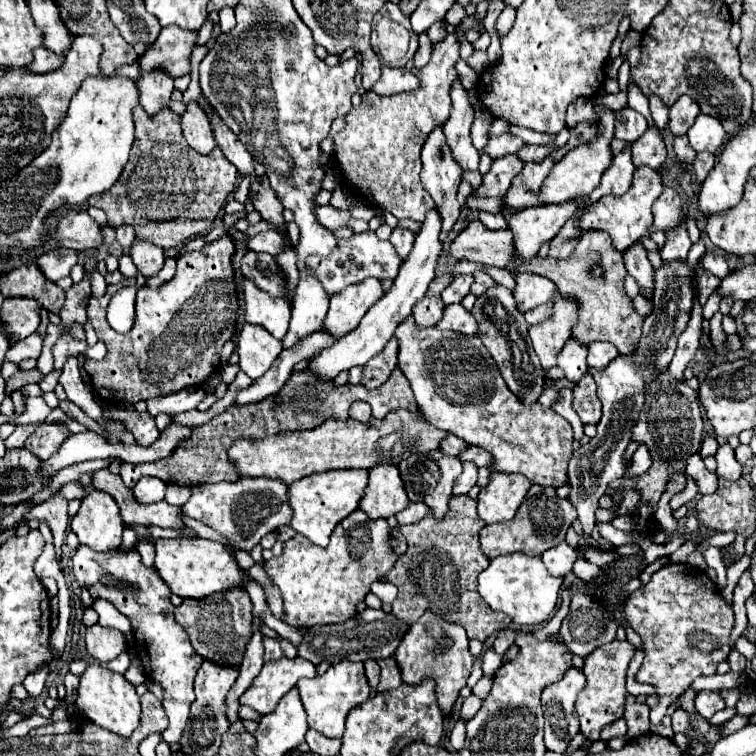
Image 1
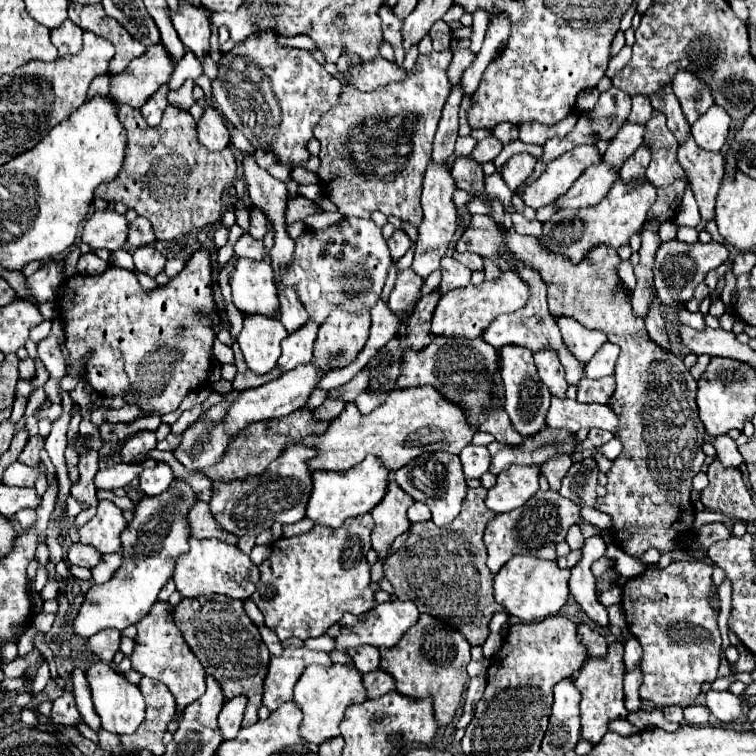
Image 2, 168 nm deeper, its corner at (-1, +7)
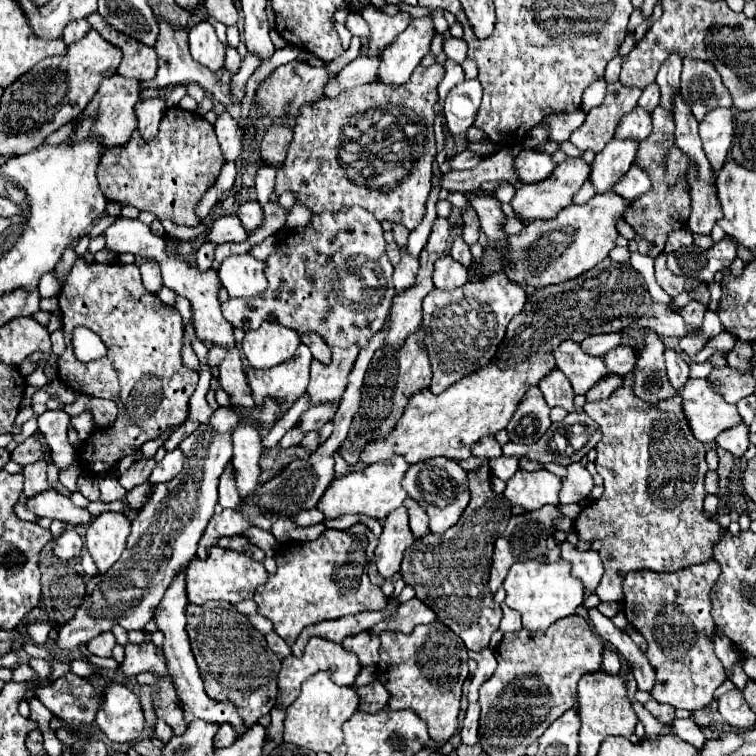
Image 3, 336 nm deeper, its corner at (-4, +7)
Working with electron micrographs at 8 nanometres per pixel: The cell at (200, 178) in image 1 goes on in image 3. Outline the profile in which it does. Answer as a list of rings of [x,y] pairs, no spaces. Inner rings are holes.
[[[170,107],[164,113],[164,119],[160,123],[160,131],[154,139],[146,141],[138,131],[130,137],[126,145],[112,147],[104,151],[104,159],[100,163],[98,171],[98,183],[108,201],[116,201],[122,205],[134,205],[138,211],[150,211],[158,219],[168,219],[176,225],[194,227],[200,223],[200,217],[196,215],[196,207],[202,201],[208,187],[218,179],[226,159],[220,151],[220,145],[214,135],[214,127],[200,119],[200,115],[184,111],[180,107]]]

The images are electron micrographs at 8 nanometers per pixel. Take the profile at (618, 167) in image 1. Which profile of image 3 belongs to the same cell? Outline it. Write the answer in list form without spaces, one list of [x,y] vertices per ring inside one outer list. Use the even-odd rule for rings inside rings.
[[[636,107],[628,115],[624,115],[624,119],[620,119],[614,137],[616,139],[634,139],[640,143],[650,135],[650,131],[652,131],[650,115],[646,111],[640,111],[640,107]]]

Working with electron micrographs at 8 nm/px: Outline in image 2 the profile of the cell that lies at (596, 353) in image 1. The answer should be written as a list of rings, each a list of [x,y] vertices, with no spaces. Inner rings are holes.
[[[605,343],[593,355],[593,359],[587,363],[585,377],[589,377],[589,379],[601,379],[605,375],[613,375],[613,367],[615,367],[617,357],[619,357],[619,347],[613,345],[613,343]]]

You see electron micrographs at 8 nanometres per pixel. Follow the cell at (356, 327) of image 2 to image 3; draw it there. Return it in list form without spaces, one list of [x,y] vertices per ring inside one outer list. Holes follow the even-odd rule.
[[[350,345],[348,349],[330,347],[330,351],[332,351],[332,361],[328,365],[316,359],[310,365],[308,395],[312,399],[312,405],[324,403],[324,401],[336,401],[336,403],[340,401],[360,349],[358,345]]]

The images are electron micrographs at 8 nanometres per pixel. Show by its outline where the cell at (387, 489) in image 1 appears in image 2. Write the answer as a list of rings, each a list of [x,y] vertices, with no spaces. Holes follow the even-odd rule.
[[[391,481],[385,499],[371,511],[375,519],[375,529],[371,535],[373,549],[377,551],[379,559],[385,561],[389,557],[389,549],[393,541],[409,531],[409,519],[407,519],[407,509],[413,505],[411,495],[405,495],[405,491]]]

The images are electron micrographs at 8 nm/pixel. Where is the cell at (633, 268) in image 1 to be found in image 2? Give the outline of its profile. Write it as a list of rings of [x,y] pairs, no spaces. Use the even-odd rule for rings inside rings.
[[[653,293],[649,315],[645,319],[645,329],[649,333],[649,339],[653,339],[653,343],[657,343],[665,351],[671,351],[669,337],[667,337],[667,331],[665,331],[665,321],[663,321],[663,317],[659,313],[659,305],[657,305],[657,299],[655,299],[655,293]]]

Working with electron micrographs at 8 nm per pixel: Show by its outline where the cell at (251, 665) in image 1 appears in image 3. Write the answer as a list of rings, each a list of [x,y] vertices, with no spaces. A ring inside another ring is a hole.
[[[222,723],[214,737],[214,747],[228,747],[234,741],[236,741],[236,729],[230,723]]]

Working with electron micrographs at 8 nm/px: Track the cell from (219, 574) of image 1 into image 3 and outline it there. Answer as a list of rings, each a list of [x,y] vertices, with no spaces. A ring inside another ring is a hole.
[[[210,547],[208,557],[200,559],[194,557],[188,567],[186,567],[186,597],[190,603],[206,603],[206,601],[228,601],[228,603],[238,603],[244,599],[252,599],[254,591],[258,585],[264,585],[268,581],[268,571],[264,569],[262,563],[254,561],[252,557],[224,549],[224,547]]]

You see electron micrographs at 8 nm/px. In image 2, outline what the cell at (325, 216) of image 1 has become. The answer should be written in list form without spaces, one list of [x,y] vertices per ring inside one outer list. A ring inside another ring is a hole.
[[[293,197],[293,199],[289,199],[289,203],[285,207],[285,223],[291,225],[295,221],[305,221],[305,217],[319,213],[319,211],[321,209],[313,201],[309,201],[305,197]]]

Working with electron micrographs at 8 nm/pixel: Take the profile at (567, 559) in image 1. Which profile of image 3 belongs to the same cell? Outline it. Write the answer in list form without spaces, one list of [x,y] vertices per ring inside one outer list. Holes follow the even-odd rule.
[[[564,541],[560,547],[560,557],[572,565],[572,575],[578,577],[588,591],[594,591],[604,573],[598,551],[578,551],[572,543]]]

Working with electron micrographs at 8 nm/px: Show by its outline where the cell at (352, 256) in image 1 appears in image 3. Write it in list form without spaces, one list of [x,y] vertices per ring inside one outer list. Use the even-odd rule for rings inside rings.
[[[350,207],[340,213],[320,213],[314,215],[306,229],[294,229],[286,239],[276,243],[276,251],[266,261],[268,275],[268,291],[264,291],[262,299],[228,299],[222,303],[222,313],[226,321],[244,331],[260,327],[264,321],[274,321],[284,327],[292,327],[300,331],[304,323],[312,327],[312,331],[320,331],[328,345],[350,347],[352,343],[366,347],[368,339],[382,327],[388,309],[392,305],[392,297],[396,295],[392,285],[392,263],[386,255],[386,241],[380,221],[374,219],[362,207]],[[368,267],[378,277],[378,287],[368,287],[360,275],[360,269]]]

